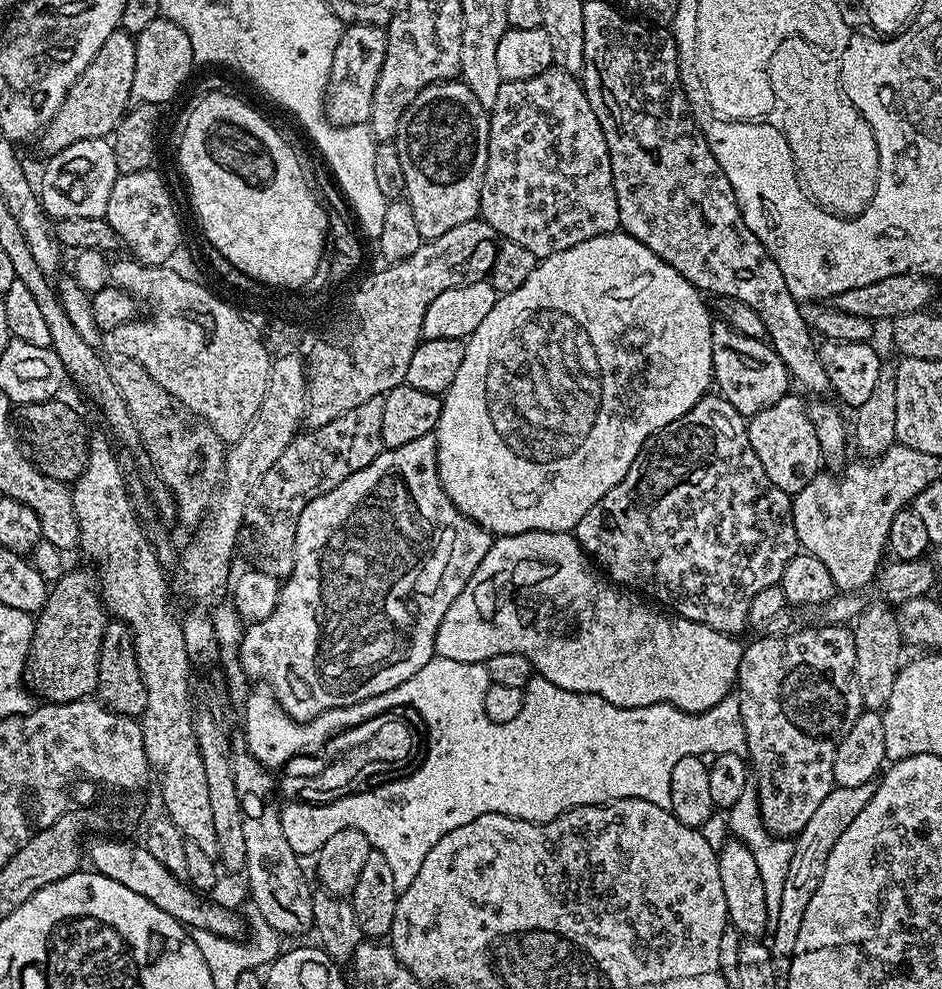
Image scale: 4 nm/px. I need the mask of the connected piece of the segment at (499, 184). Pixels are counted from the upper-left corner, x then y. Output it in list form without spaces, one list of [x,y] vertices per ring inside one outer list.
[[[553,66],[534,78],[505,80],[501,83],[498,98],[490,109],[488,118],[488,157],[486,174],[482,178],[480,191],[480,216],[492,227],[497,237],[518,242],[518,246],[526,246],[526,250],[530,250],[530,254],[538,258],[553,256],[562,250],[570,250],[570,246],[578,246],[578,242],[586,242],[595,236],[605,236],[620,228],[620,211],[618,198],[614,194],[614,178],[610,166],[610,150],[606,146],[606,134],[602,134],[598,114],[594,114],[594,106],[590,106],[590,98],[586,98],[583,83],[573,73],[564,72]]]

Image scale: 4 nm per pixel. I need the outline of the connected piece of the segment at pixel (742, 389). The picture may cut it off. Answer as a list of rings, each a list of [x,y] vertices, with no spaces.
[[[719,318],[712,322],[712,378],[719,395],[725,396],[745,418],[766,410],[766,406],[774,406],[778,398],[790,392],[788,368],[771,343],[746,338],[746,334],[738,334],[738,330]]]

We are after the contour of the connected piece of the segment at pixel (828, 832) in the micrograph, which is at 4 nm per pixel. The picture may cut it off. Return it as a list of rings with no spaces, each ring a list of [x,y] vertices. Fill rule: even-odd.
[[[875,783],[862,786],[833,787],[830,794],[814,810],[810,822],[794,837],[790,870],[786,873],[786,887],[782,889],[782,902],[778,905],[778,914],[774,918],[771,929],[770,947],[772,960],[776,963],[777,973],[787,973],[788,963],[792,961],[794,945],[798,943],[798,929],[802,927],[802,917],[806,914],[806,906],[810,906],[810,898],[814,898],[814,890],[818,890],[818,882],[822,882],[822,873],[826,871],[826,858],[830,850],[834,850],[834,842],[842,838],[842,830],[862,814],[866,802],[874,798]]]

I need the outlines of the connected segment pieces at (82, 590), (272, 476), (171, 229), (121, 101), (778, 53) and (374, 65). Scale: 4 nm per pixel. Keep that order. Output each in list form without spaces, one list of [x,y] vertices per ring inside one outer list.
[[[65,571],[61,579],[49,587],[45,604],[35,617],[36,629],[24,667],[24,682],[41,701],[61,704],[86,700],[95,693],[98,686],[98,658],[102,650],[102,634],[106,630],[110,616],[103,600],[100,599],[97,577],[89,572]]]
[[[383,396],[370,398],[355,410],[341,414],[326,426],[308,428],[292,439],[282,450],[282,458],[262,474],[262,482],[254,486],[244,507],[244,528],[252,531],[256,543],[254,567],[281,582],[294,570],[296,557],[296,527],[302,510],[316,496],[330,494],[334,486],[342,486],[350,474],[358,474],[385,447],[382,442],[382,413],[386,406]]]
[[[151,167],[117,175],[114,190],[110,190],[110,202],[106,202],[104,219],[117,231],[121,245],[128,247],[140,263],[164,266],[170,254],[182,246],[180,216],[167,182],[156,171]]]
[[[117,30],[110,34],[110,38],[106,38],[106,42],[102,42],[90,66],[86,66],[74,86],[68,88],[62,106],[58,106],[54,118],[44,127],[42,141],[44,140],[45,157],[58,155],[66,150],[66,146],[74,146],[74,142],[111,137],[132,104],[130,86],[134,86],[135,53],[133,33]]]
[[[791,36],[780,43],[778,50],[774,50],[768,63],[768,77],[779,105],[778,112],[784,115],[782,131],[790,146],[801,188],[819,208],[824,208],[834,216],[855,218],[866,210],[878,186],[878,146],[868,146],[868,140],[856,138],[856,116],[860,112],[852,105],[850,98],[846,98],[844,87],[840,85],[839,63],[828,56],[831,55],[817,44],[811,44],[800,36]]]
[[[349,24],[340,33],[338,50],[328,79],[326,112],[337,125],[367,124],[370,105],[374,102],[374,86],[382,74],[382,58],[386,58],[387,31],[379,24]]]

